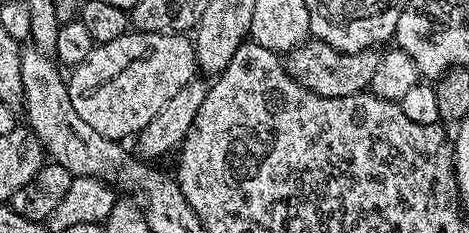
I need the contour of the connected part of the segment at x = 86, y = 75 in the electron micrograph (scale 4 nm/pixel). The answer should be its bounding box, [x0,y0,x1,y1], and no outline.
[66,30,197,142]

